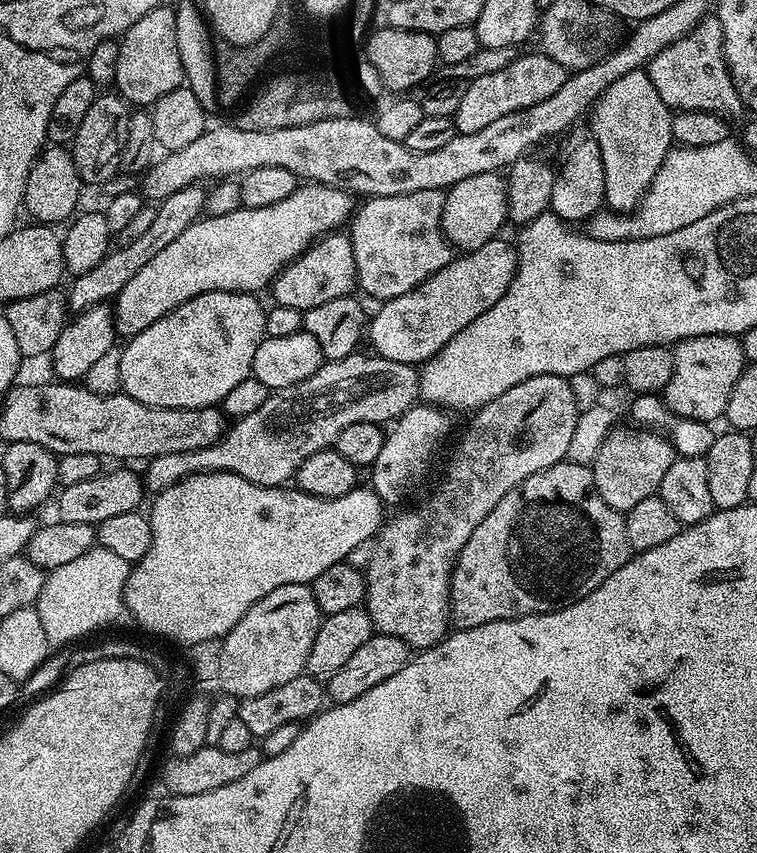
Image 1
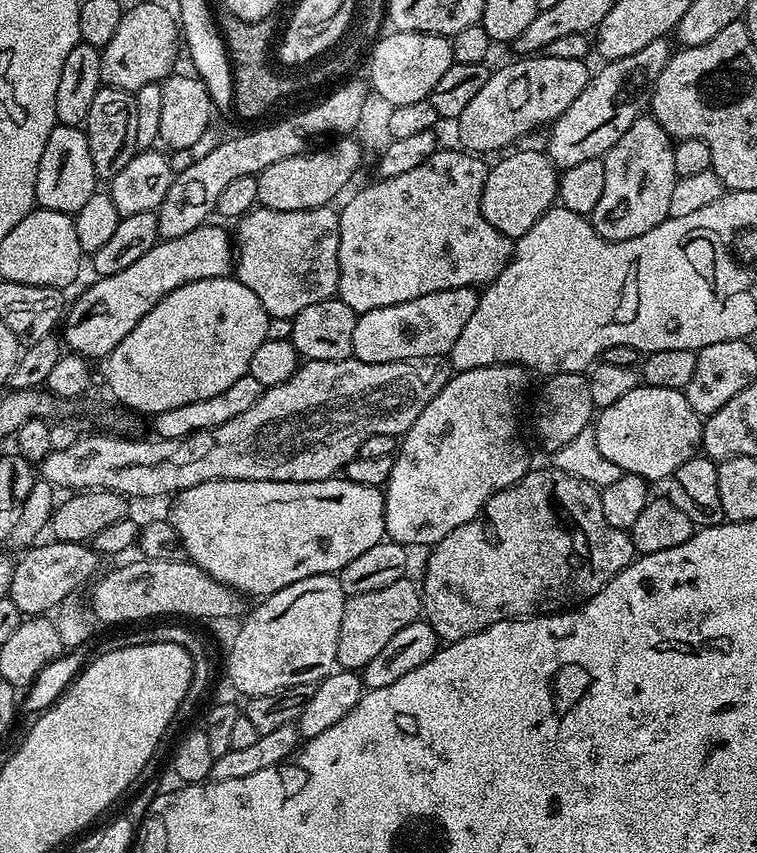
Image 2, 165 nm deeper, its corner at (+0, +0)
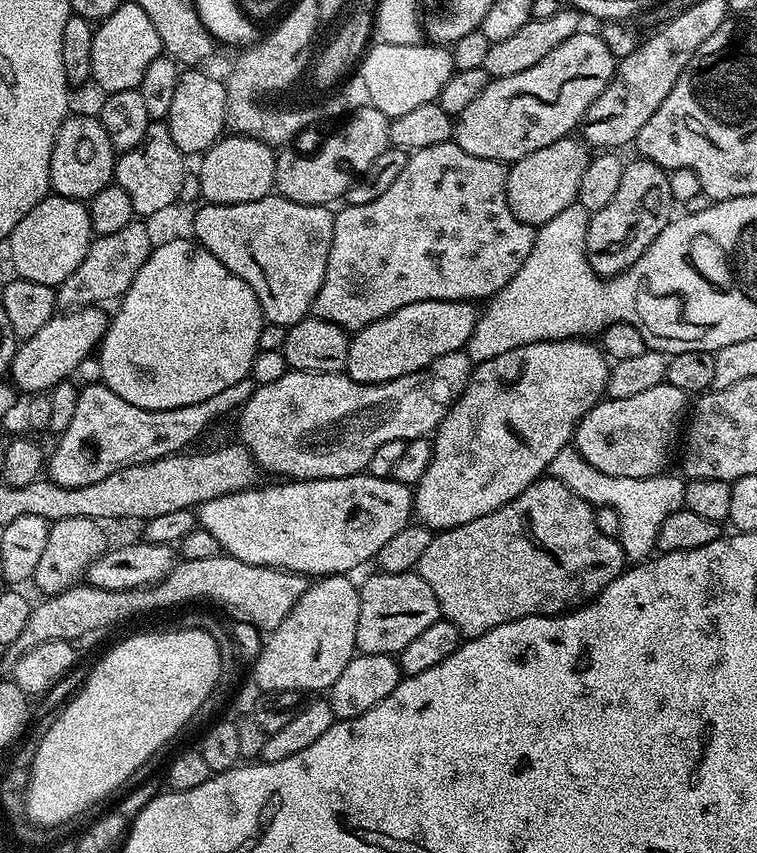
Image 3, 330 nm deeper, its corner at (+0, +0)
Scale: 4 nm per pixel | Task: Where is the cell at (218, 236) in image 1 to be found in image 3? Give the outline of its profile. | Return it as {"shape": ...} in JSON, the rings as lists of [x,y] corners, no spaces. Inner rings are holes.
{"shape":[[[93,306],[53,316],[46,326],[42,326],[42,330],[38,330],[38,334],[34,334],[34,338],[23,341],[17,347],[10,365],[11,383],[21,393],[44,394],[56,384],[67,381],[75,373],[76,367],[99,349],[110,319],[109,313],[104,311],[103,307]]]}

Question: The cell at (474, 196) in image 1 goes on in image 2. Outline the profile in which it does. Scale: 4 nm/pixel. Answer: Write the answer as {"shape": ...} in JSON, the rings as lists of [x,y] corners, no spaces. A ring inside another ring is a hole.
{"shape":[[[524,148],[521,152],[511,152],[507,153],[509,156],[505,160],[498,161],[496,165],[493,163],[488,169],[488,177],[482,186],[482,218],[486,218],[486,222],[490,222],[494,230],[506,234],[515,242],[522,238],[522,234],[526,234],[526,230],[530,230],[530,226],[534,226],[534,222],[538,222],[538,218],[542,218],[542,214],[546,214],[557,203],[560,177],[547,151],[535,152],[532,148]]]}

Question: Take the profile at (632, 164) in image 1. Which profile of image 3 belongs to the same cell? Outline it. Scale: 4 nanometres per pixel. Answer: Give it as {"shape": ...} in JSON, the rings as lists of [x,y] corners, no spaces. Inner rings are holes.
{"shape":[[[643,158],[629,161],[623,170],[622,181],[610,204],[589,217],[584,239],[588,264],[600,276],[616,276],[632,265],[644,253],[671,219],[674,201],[670,194],[665,169]]]}

